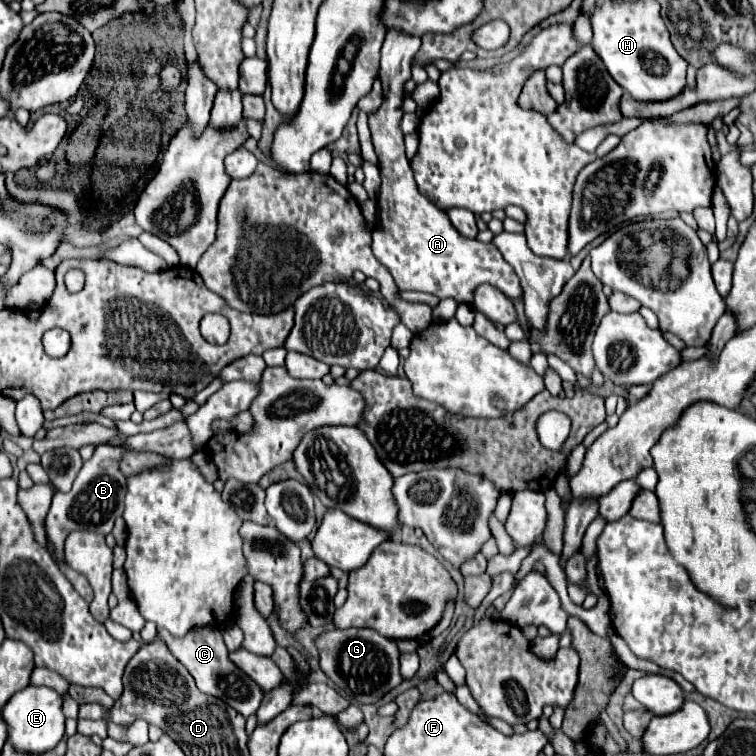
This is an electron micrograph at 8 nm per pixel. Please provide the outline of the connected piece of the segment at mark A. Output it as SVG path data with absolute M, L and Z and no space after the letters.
M391 29L381 47L379 79L383 85L383 103L369 115L369 129L379 159L381 185L377 196L379 223L373 227L373 255L383 263L401 291L427 291L439 299L453 297L459 303L473 303L473 291L481 283L501 289L509 299L521 297L521 285L515 269L503 259L493 243L465 239L451 227L447 213L427 201L413 179L411 163L405 155L405 135L401 131L405 83L411 79L411 59L421 47L419 37L407 37Z

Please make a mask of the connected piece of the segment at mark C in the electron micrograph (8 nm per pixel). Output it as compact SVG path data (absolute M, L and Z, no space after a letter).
M211 625L193 627L185 637L175 637L169 631L159 629L159 637L165 639L165 643L171 649L171 653L189 669L189 673L193 675L199 691L223 699L229 707L239 711L243 717L249 717L249 715L253 715L257 711L265 691L253 679L249 679L249 675L239 671L227 659L227 647L225 647L221 631L217 627L211 627Z

